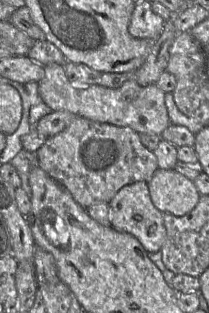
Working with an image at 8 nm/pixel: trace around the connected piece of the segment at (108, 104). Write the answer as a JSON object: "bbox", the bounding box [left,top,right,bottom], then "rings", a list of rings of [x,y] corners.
{"bbox":[38,65,171,134],"rings":[[[64,65],[44,66],[45,75],[38,82],[39,95],[52,111],[69,111],[77,117],[120,127],[129,127],[138,134],[161,133],[171,124],[164,103],[165,93],[156,84],[140,86],[134,79],[123,83],[119,88],[101,85],[81,86],[73,84],[66,76]]]}

